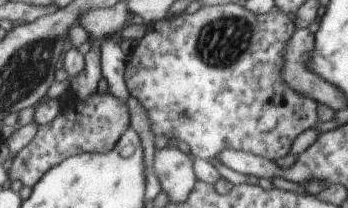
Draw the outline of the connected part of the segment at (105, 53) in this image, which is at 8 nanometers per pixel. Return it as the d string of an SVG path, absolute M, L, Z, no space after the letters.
M103 39L99 43L100 53L100 75L105 79L107 83L106 91L109 91L111 95L115 95L115 99L119 101L127 101L129 92L125 83L123 83L123 71L127 55L121 52L119 46L111 39Z

